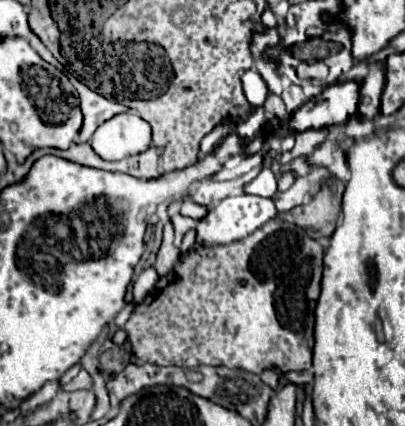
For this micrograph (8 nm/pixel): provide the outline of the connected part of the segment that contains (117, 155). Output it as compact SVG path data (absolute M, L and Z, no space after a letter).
M124 112L106 120L94 132L90 146L102 160L122 160L150 146L150 124L136 112Z

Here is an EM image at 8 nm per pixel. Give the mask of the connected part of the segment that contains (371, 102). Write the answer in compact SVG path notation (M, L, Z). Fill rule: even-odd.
M376 62L370 66L370 74L360 86L360 116L364 120L374 120L380 110L380 94L384 86L384 64Z

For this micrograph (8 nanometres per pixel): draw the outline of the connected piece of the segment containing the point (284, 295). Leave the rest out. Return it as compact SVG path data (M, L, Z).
M272 218L264 226L260 226L254 234L230 242L230 244L196 244L192 250L188 250L176 268L162 276L154 288L154 292L134 308L130 320L126 322L124 330L128 334L128 342L132 346L132 354L140 362L156 364L156 366L182 366L182 368L194 368L194 366L226 366L226 368L240 368L252 374L262 374L264 370L278 370L280 374L292 372L292 370L308 370L312 368L312 348L314 348L314 310L320 298L320 284L322 284L322 270L324 270L324 250L318 240L312 240L300 226L294 226L282 218Z

